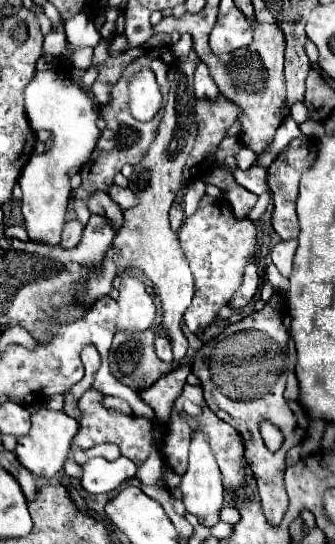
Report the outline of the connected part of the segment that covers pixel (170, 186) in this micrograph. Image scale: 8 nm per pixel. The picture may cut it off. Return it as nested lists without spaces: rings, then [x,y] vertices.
[[[190,51],[186,63],[182,65],[182,71],[178,71],[176,79],[172,81],[172,91],[170,91],[168,103],[164,107],[164,115],[162,115],[162,121],[158,127],[156,141],[152,143],[152,147],[150,147],[148,155],[142,159],[142,163],[138,163],[134,167],[134,173],[130,177],[128,187],[134,191],[134,195],[138,195],[140,203],[136,207],[124,211],[124,219],[126,219],[124,227],[114,237],[114,243],[112,243],[110,251],[106,253],[102,267],[98,271],[92,271],[92,275],[88,275],[86,289],[78,293],[78,301],[84,307],[88,307],[98,297],[110,293],[112,279],[118,271],[132,269],[132,267],[144,271],[144,275],[154,283],[154,289],[160,297],[162,309],[164,309],[162,325],[168,331],[168,337],[172,341],[176,363],[180,363],[180,359],[188,351],[188,341],[180,329],[180,321],[182,321],[184,311],[190,307],[190,301],[194,295],[194,281],[192,281],[192,273],[190,273],[188,261],[184,257],[184,251],[180,247],[178,235],[170,229],[168,211],[170,211],[170,205],[176,197],[176,191],[184,185],[184,179],[186,179],[184,165],[190,155],[190,149],[194,147],[196,133],[198,133],[196,117],[194,117],[196,95],[192,91],[192,75],[194,75],[196,61],[198,61],[196,53]]]

